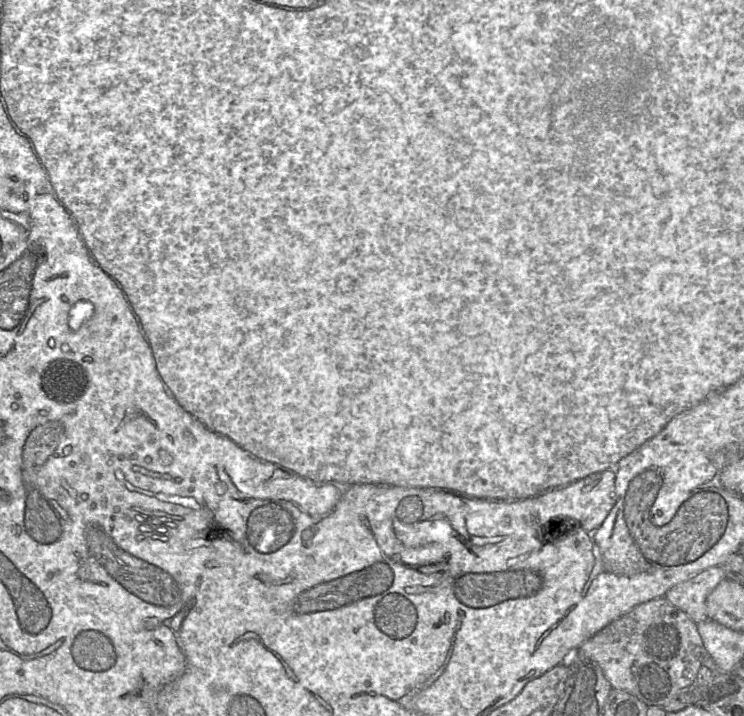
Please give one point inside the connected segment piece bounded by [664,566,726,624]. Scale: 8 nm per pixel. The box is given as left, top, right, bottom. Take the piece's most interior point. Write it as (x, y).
(690, 596)

